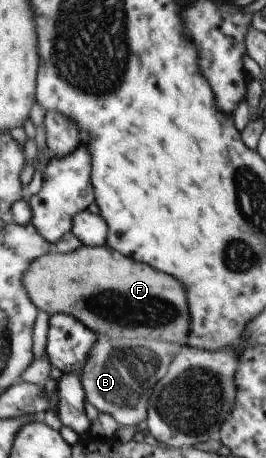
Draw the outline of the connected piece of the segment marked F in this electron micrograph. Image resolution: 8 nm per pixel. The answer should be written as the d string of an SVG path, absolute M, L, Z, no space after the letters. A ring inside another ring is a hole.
M106 244L100 247L81 245L68 253L51 251L31 263L23 278L30 299L41 312L61 313L81 321L91 332L119 338L165 340L171 344L185 345L190 330L189 295L185 288L171 276L151 268L151 265L123 256Z

